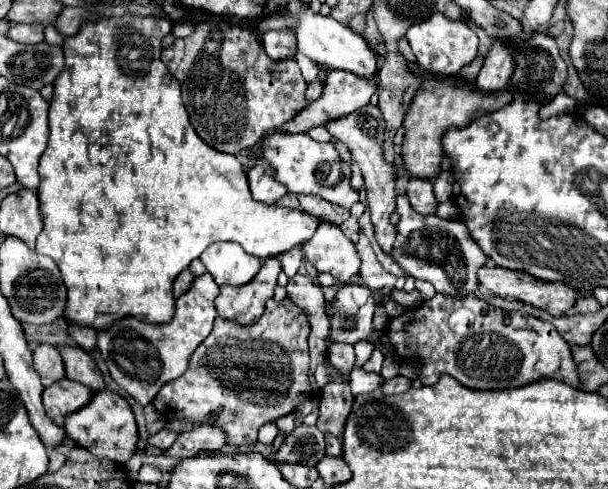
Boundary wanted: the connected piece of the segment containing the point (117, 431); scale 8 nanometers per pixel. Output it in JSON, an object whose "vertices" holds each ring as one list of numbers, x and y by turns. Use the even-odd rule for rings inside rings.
{"vertices":[[100,389,94,393,92,401,76,411,66,421,66,433,84,449,88,449,96,457,106,457,114,463,128,463,128,459,138,451,138,425,134,421,132,409,124,397,116,391]]}

